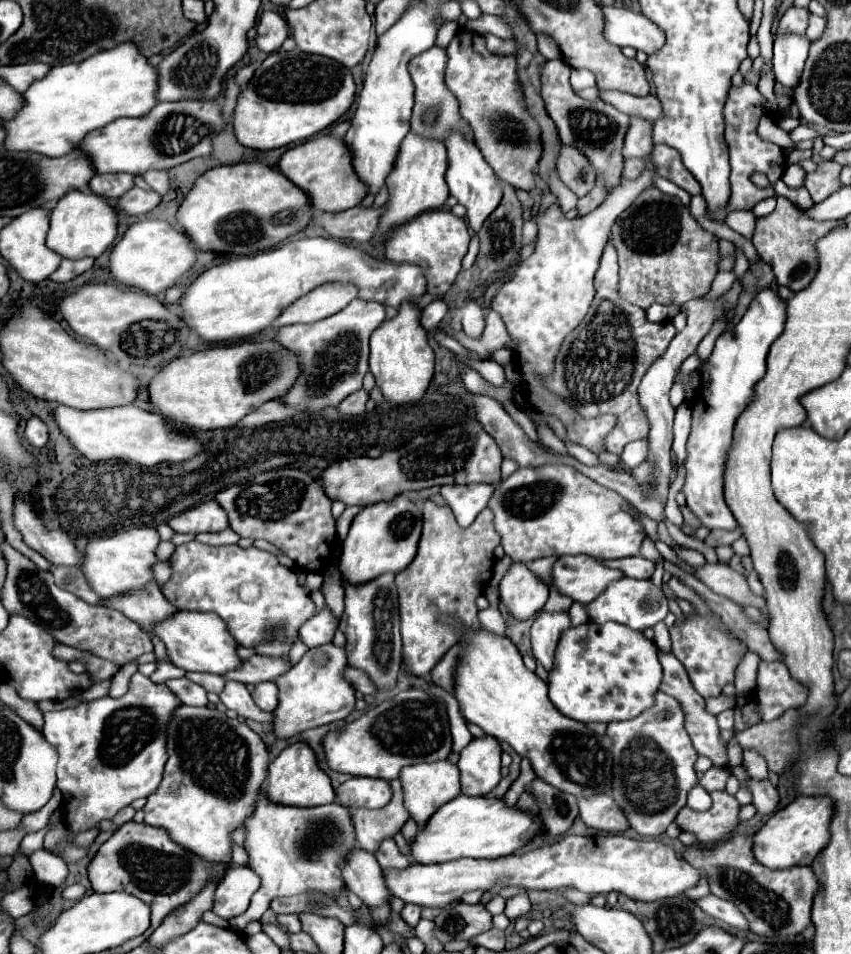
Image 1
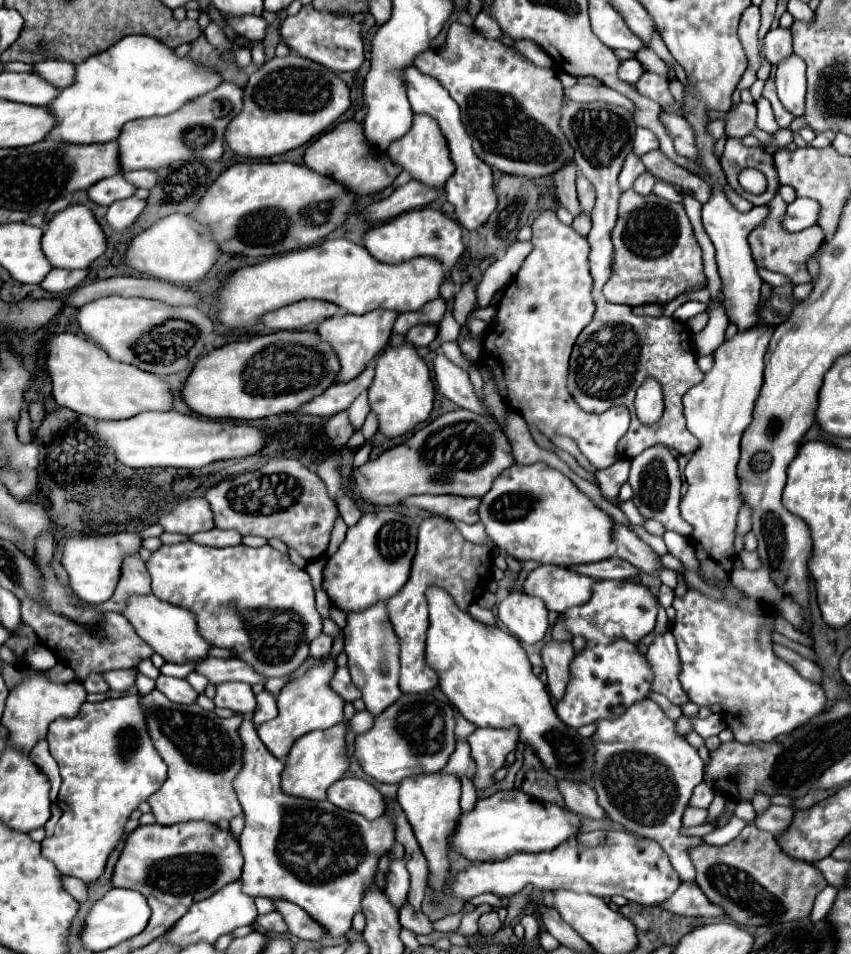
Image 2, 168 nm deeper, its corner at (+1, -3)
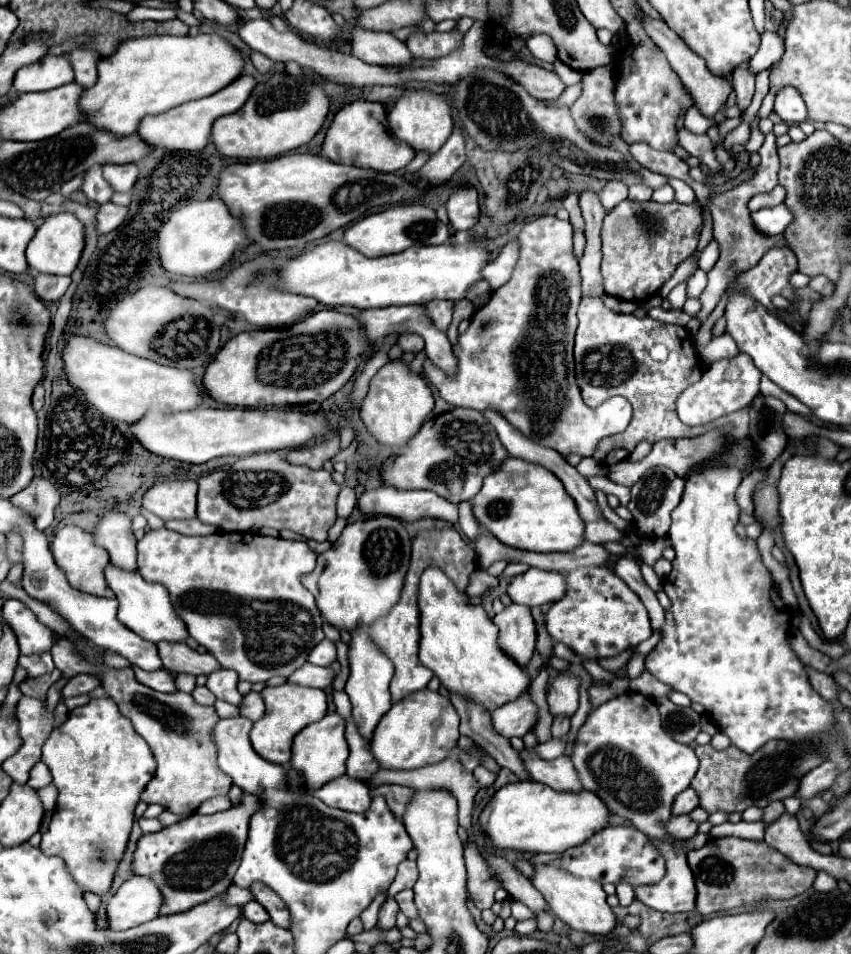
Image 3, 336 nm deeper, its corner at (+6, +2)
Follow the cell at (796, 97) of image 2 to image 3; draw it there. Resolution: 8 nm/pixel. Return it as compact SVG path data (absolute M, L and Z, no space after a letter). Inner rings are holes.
M782 87L782 91L776 93L774 111L782 117L784 123L790 125L798 125L806 119L806 105L794 87Z

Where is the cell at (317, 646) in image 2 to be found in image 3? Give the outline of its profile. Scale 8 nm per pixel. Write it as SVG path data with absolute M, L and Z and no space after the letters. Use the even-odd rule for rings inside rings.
M322 639L314 649L312 649L312 653L310 653L310 657L308 657L308 661L310 663L314 663L314 665L330 665L332 661L336 659L336 647L334 647L334 643L330 641L330 639Z

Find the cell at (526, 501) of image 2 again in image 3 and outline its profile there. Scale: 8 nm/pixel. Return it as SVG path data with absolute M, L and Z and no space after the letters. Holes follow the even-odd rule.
M510 457L500 465L500 471L484 479L480 495L472 499L472 511L480 525L508 547L536 553L570 553L584 543L584 521L560 479L524 459Z

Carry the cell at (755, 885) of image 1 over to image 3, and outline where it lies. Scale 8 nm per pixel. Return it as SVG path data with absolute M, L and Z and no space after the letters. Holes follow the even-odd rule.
M740 837L710 839L702 849L688 851L688 865L696 879L698 899L696 911L712 915L734 907L754 907L768 899L792 899L812 887L816 871L792 863L786 855L766 845L766 841L752 841Z

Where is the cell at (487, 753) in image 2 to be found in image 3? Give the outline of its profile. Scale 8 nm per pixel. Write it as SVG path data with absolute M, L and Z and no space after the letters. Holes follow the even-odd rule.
M528 693L492 711L494 731L504 735L506 739L524 737L534 723L536 723L536 705L530 701Z

